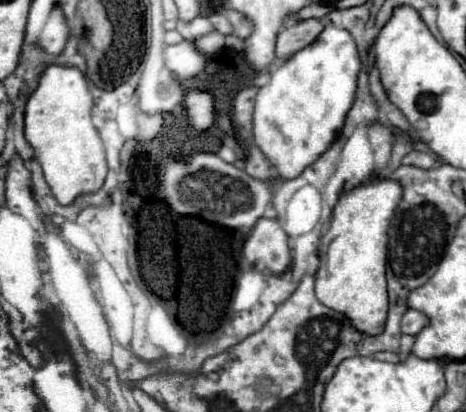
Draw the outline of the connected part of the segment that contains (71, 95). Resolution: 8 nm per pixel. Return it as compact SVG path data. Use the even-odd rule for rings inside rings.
M48 64L40 74L38 88L26 100L24 136L34 148L34 158L40 162L44 178L60 204L72 204L82 192L96 192L108 172L102 140L90 120L90 108L88 78L80 68L62 64Z

